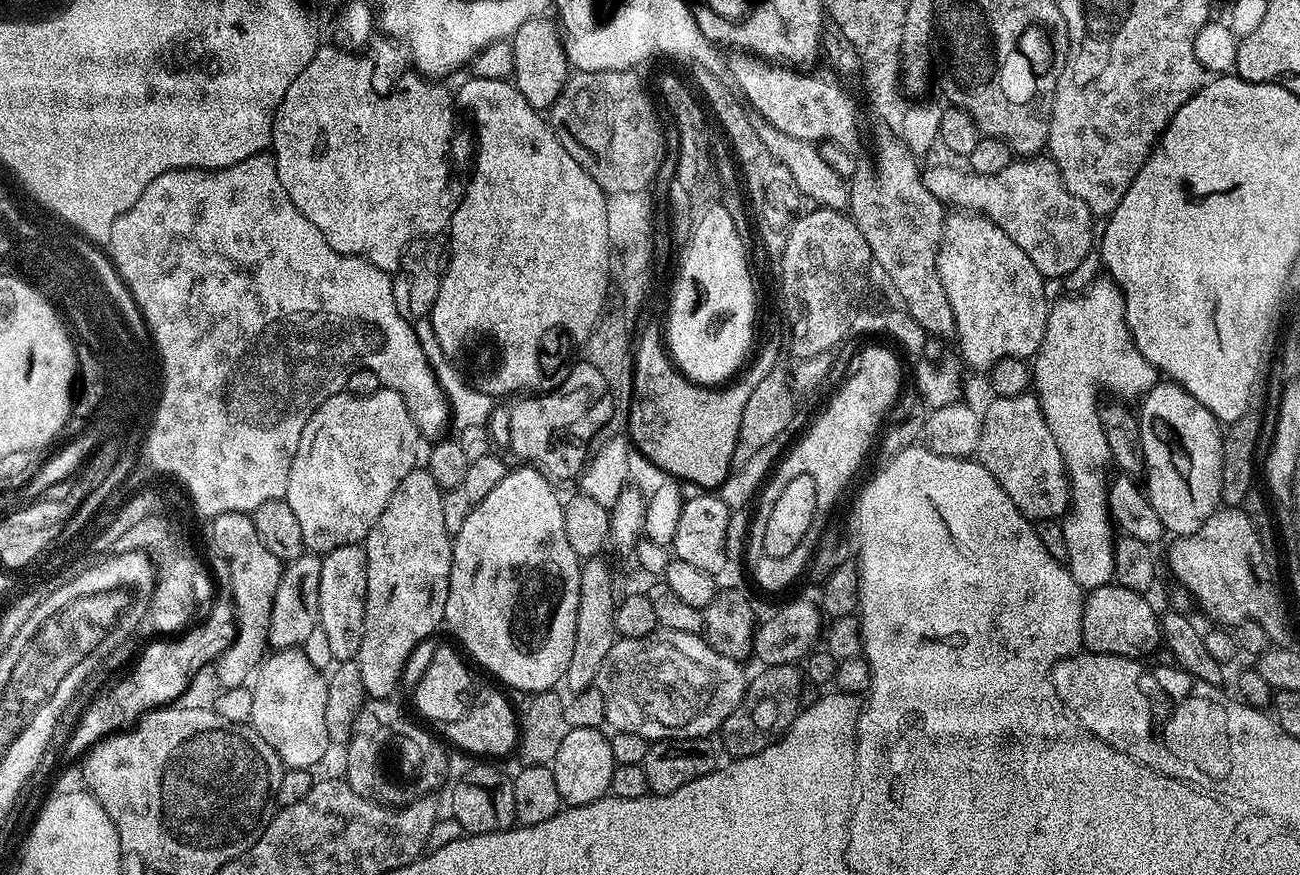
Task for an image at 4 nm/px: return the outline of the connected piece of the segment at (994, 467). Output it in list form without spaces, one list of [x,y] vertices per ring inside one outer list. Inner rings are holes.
[[[1025,394],[1018,397],[995,397],[982,409],[980,419],[980,437],[974,453],[975,459],[1006,490],[1010,502],[1018,506],[1018,510],[1027,520],[1039,522],[1056,520],[1067,511],[1070,503],[1070,489],[1067,483],[1063,460],[1060,457],[1054,434],[1050,434],[1050,426],[1046,426],[1046,418],[1040,413],[1040,403],[1035,395]]]

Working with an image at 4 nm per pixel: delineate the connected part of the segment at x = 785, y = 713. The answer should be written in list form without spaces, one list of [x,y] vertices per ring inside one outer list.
[[[772,665],[759,670],[753,679],[749,679],[739,706],[720,731],[720,738],[732,758],[753,756],[780,739],[802,707],[800,698],[804,676],[797,665]]]

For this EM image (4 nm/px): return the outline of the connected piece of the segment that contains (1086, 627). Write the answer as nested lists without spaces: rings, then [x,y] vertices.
[[[1104,584],[1084,596],[1082,618],[1078,621],[1083,645],[1091,652],[1115,656],[1139,657],[1152,643],[1157,643],[1160,626],[1149,597],[1142,592],[1126,590],[1121,584]]]

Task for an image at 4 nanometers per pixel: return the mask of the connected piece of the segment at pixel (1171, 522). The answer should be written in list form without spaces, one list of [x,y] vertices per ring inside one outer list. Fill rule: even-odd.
[[[1158,382],[1144,395],[1138,413],[1142,450],[1145,452],[1147,468],[1146,495],[1154,510],[1164,523],[1165,529],[1173,537],[1194,534],[1206,518],[1210,518],[1221,507],[1222,462],[1224,461],[1224,432],[1221,421],[1194,394],[1190,394],[1181,384]]]

